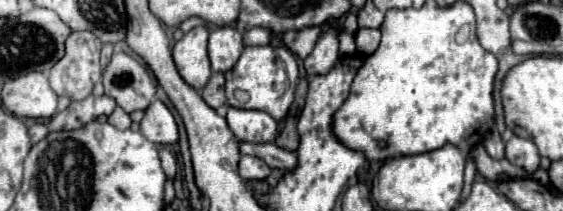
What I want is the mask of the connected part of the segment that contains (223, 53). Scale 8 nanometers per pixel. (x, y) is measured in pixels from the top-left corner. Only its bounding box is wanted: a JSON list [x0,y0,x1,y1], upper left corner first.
[208,27,242,71]

